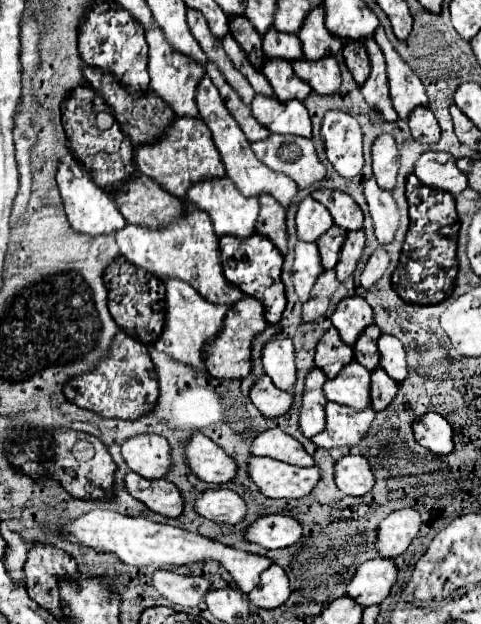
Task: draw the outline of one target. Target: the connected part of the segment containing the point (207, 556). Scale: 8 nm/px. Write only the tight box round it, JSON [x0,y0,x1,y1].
[39,510,271,594]

